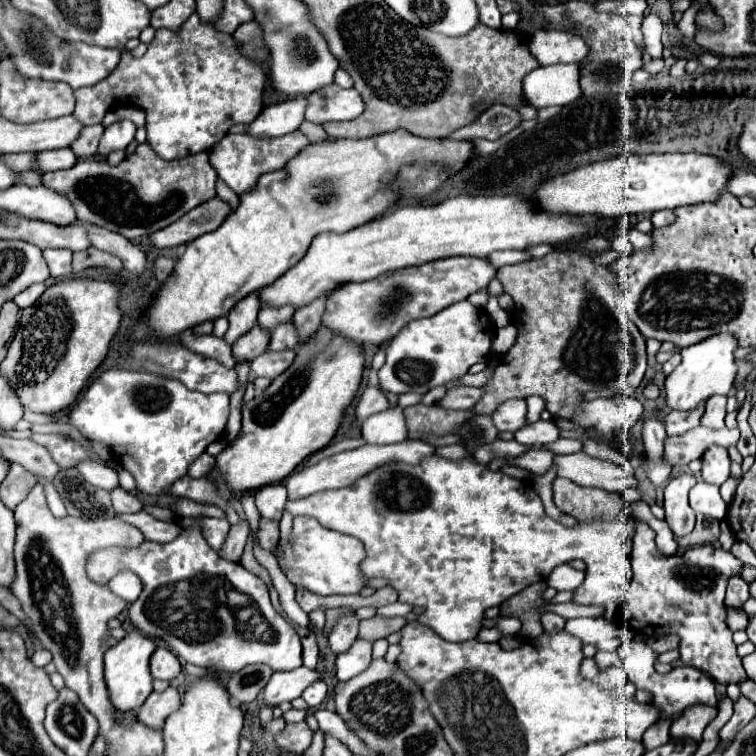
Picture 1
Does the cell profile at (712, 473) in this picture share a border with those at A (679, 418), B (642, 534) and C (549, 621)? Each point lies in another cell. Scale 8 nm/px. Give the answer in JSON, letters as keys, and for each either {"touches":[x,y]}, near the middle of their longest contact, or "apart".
{"A":"apart","B":"apart","C":"apart"}

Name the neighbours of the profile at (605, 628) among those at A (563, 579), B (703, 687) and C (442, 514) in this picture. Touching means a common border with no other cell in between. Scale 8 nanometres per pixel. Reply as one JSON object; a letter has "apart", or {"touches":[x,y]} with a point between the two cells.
{"A":"apart","B":{"touches":[621,641]},"C":{"touches":[608,620]}}

